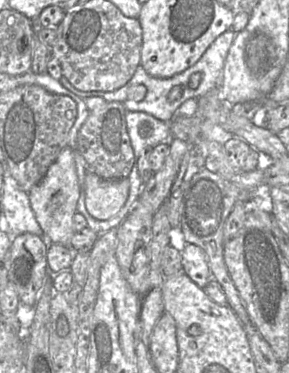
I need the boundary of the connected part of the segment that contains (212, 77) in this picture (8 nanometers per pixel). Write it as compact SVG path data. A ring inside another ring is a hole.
M232 29L225 31L218 36L208 47L202 57L193 66L176 74L170 78L156 78L149 75L142 65L139 65L126 85L112 92L91 91L84 92L75 88L65 77L61 77L59 82L67 90L76 96L85 99L90 97L100 97L106 102L121 102L128 112L147 113L158 120L169 123L174 117L179 116L178 108L190 98L200 98L208 93L214 93L221 85L221 77L224 69L225 60L229 49L234 41L236 32ZM137 85L144 85L147 89L145 98L141 101L129 99L129 88Z

